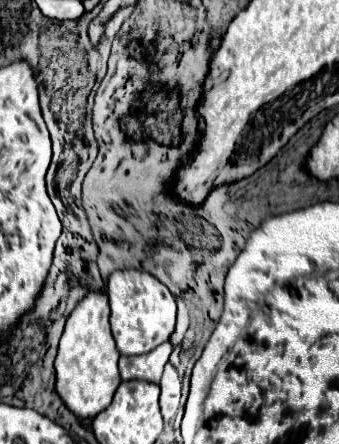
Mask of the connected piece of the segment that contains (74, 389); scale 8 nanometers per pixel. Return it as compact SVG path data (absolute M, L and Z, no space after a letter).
M91 292L77 308L71 312L65 332L59 342L59 354L55 358L55 390L63 404L77 416L77 418L95 418L103 412L121 382L117 360L119 350L115 348L115 340L109 328L109 302L105 292Z

